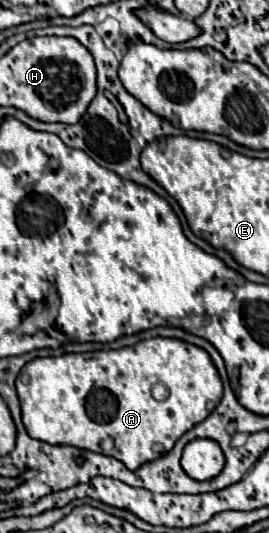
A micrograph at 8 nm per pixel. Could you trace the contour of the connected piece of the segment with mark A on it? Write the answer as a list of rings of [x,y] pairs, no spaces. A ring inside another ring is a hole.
[[[156,336],[118,350],[98,350],[82,356],[62,354],[56,358],[36,358],[20,370],[16,378],[16,392],[22,408],[22,422],[32,438],[48,444],[66,444],[114,456],[116,460],[124,462],[128,470],[136,470],[144,462],[156,460],[172,450],[176,440],[186,430],[194,428],[210,414],[206,402],[220,402],[222,382],[206,350],[178,338]],[[158,382],[166,384],[170,392],[162,402],[154,400],[150,392]]]

